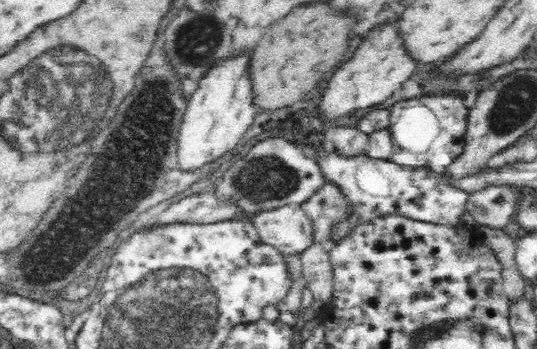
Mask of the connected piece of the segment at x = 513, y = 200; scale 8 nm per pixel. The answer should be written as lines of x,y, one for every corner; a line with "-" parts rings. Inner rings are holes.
490,186
472,193
466,209
470,211
478,225
505,228
514,217
517,207
517,191
510,186

